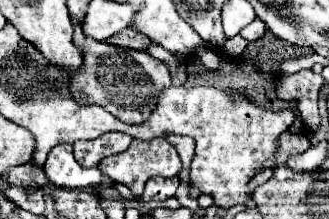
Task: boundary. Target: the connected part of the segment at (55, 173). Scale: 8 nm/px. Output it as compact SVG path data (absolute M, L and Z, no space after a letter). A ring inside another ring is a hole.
M58 145L52 149L50 157L44 163L46 177L64 189L86 189L92 191L104 181L104 175L98 169L84 169L76 163L70 145Z

